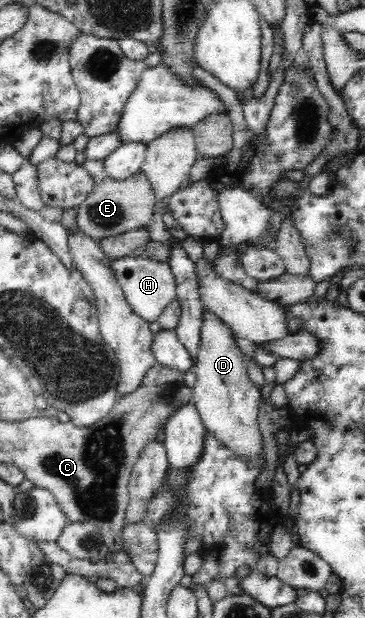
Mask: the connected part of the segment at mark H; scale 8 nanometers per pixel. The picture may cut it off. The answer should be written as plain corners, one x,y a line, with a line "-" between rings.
125,256
113,260
110,269
121,284
127,304
132,307
133,313
149,323
157,321
165,307
176,299
176,279
167,262
150,260
147,256
134,258

